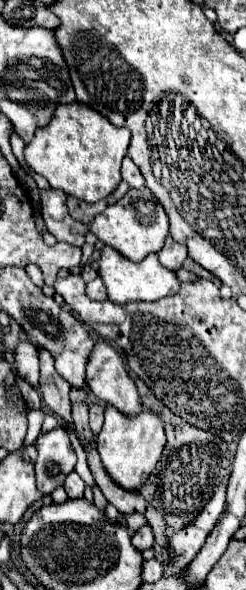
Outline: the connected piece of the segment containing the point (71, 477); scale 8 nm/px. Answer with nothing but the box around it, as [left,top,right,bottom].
[64,472,84,498]

